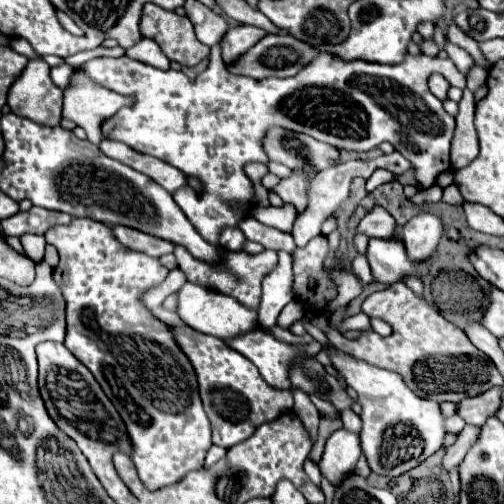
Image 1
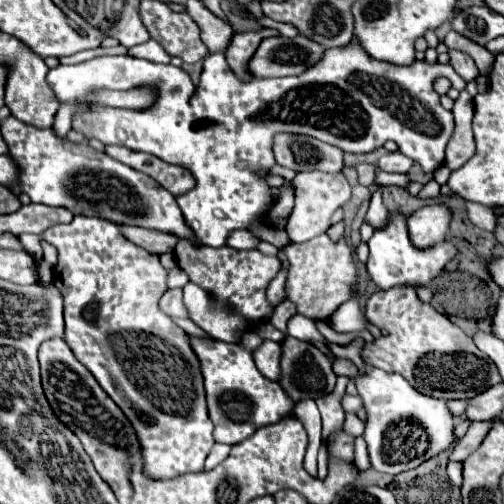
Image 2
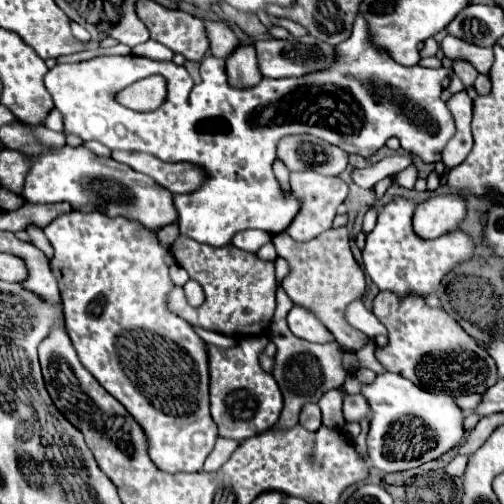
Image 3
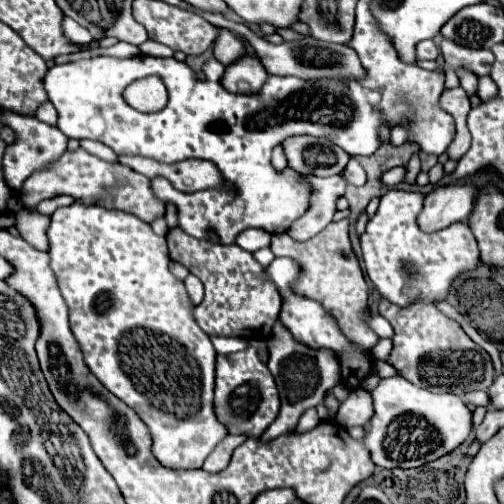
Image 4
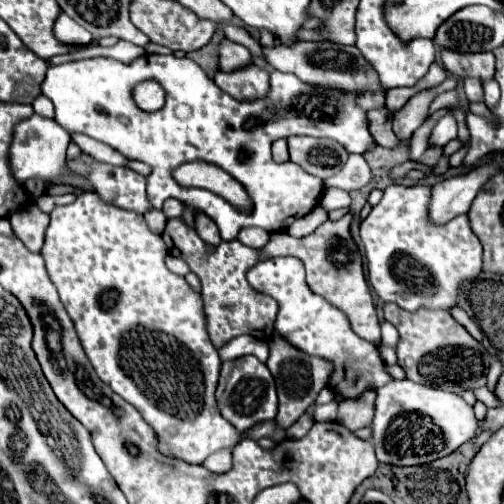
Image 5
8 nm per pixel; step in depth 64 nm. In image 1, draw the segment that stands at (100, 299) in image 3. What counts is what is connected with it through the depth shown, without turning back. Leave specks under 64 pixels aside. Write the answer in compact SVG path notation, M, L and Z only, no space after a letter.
M74 218L68 226L54 226L44 236L60 254L60 264L54 268L54 280L66 300L64 344L94 374L126 422L134 446L132 460L138 468L140 480L146 488L156 490L182 480L190 470L200 470L204 466L206 452L212 446L212 428L202 408L196 372L188 356L180 352L176 338L172 336L172 328L156 318L142 300L146 290L164 282L168 270L160 266L156 258L124 248L124 244L112 236L112 226L92 218Z

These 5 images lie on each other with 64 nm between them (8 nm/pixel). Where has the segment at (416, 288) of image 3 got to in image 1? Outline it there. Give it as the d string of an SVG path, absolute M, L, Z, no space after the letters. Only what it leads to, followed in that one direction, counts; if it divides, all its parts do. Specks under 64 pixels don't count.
M400 236L370 238L366 256L368 256L374 280L384 286L402 282L408 276L418 276L418 278L426 276L430 270L430 262L434 258L430 256L430 260L424 260L424 262L410 260Z

